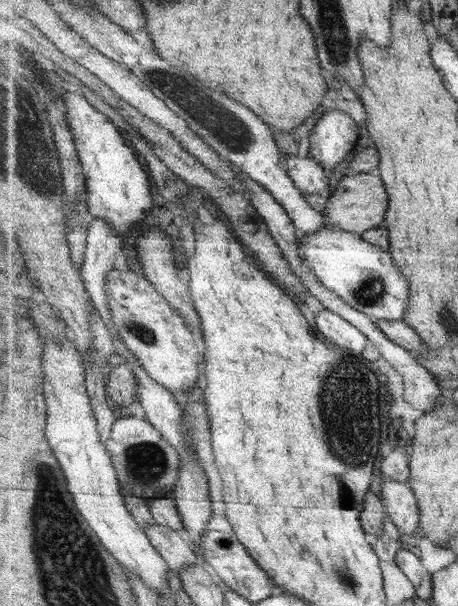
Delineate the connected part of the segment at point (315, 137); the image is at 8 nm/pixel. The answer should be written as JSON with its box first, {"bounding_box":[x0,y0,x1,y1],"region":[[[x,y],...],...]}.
{"bounding_box":[309,109,360,171],"region":[[[343,109],[320,117],[309,134],[309,154],[327,171],[335,170],[347,153],[353,153],[360,135],[359,124]]]}

